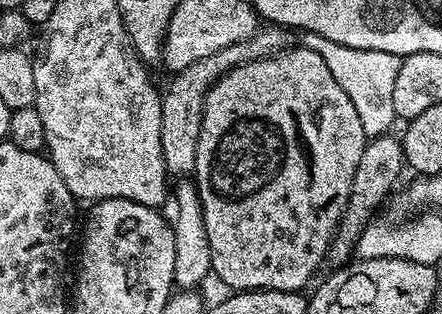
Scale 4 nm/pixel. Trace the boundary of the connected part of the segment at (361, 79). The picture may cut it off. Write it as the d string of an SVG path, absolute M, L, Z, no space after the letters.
M305 33L305 47L310 48L332 70L332 78L340 82L344 94L352 98L352 106L356 106L356 115L360 118L360 126L364 126L367 138L385 136L396 124L396 106L392 103L392 94L396 91L396 74L400 74L402 57L396 54L384 54L384 50L356 50L352 46L340 46L340 42L328 42L328 38Z

